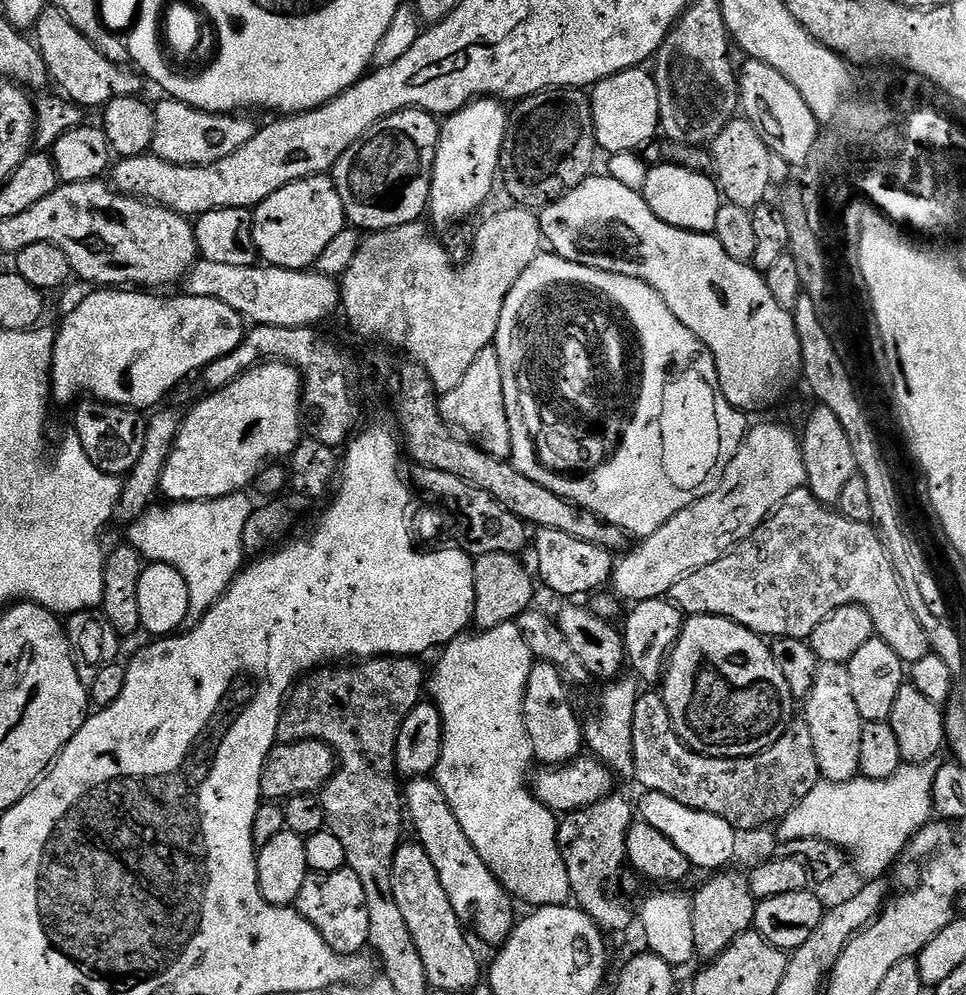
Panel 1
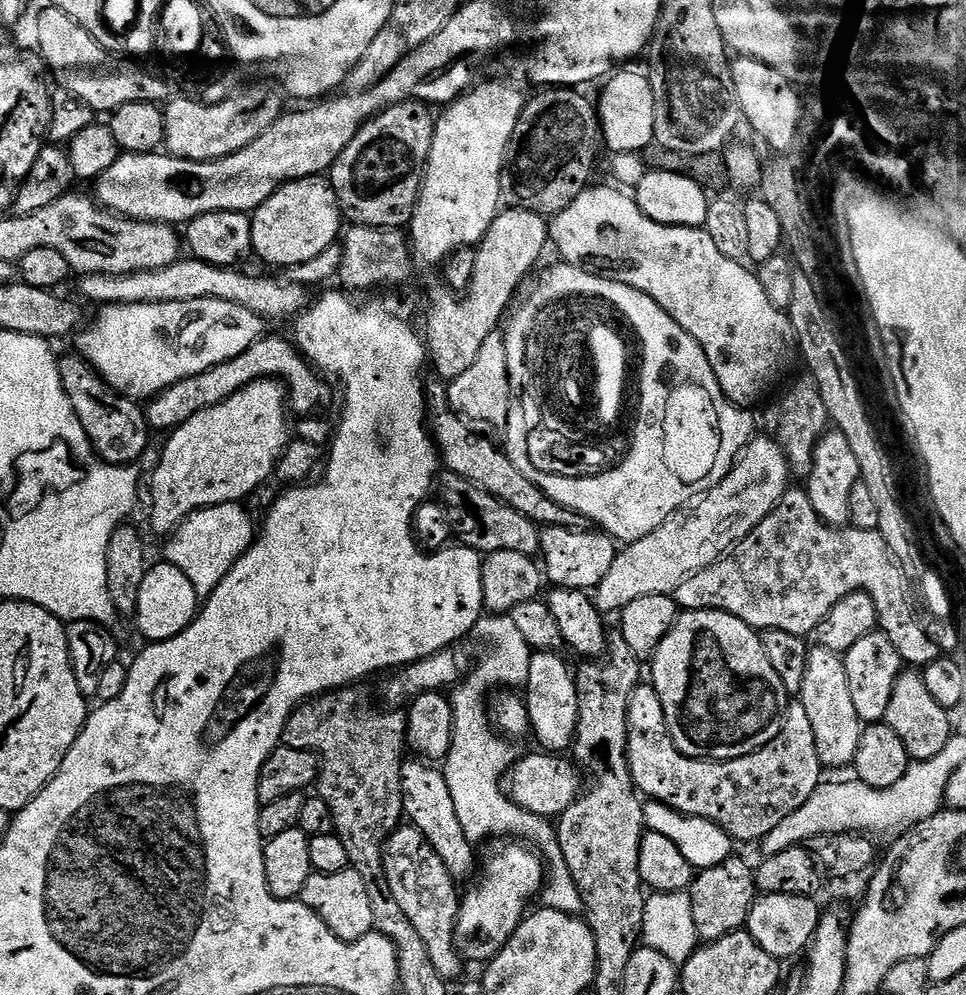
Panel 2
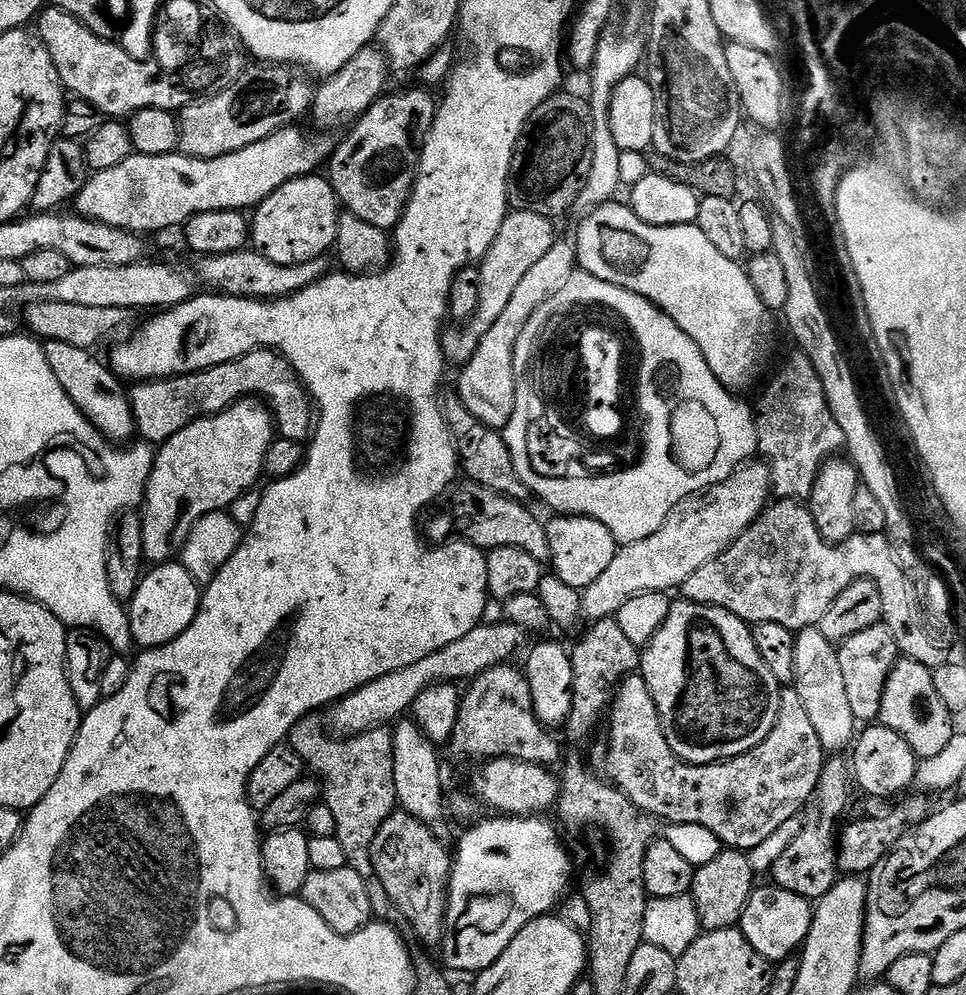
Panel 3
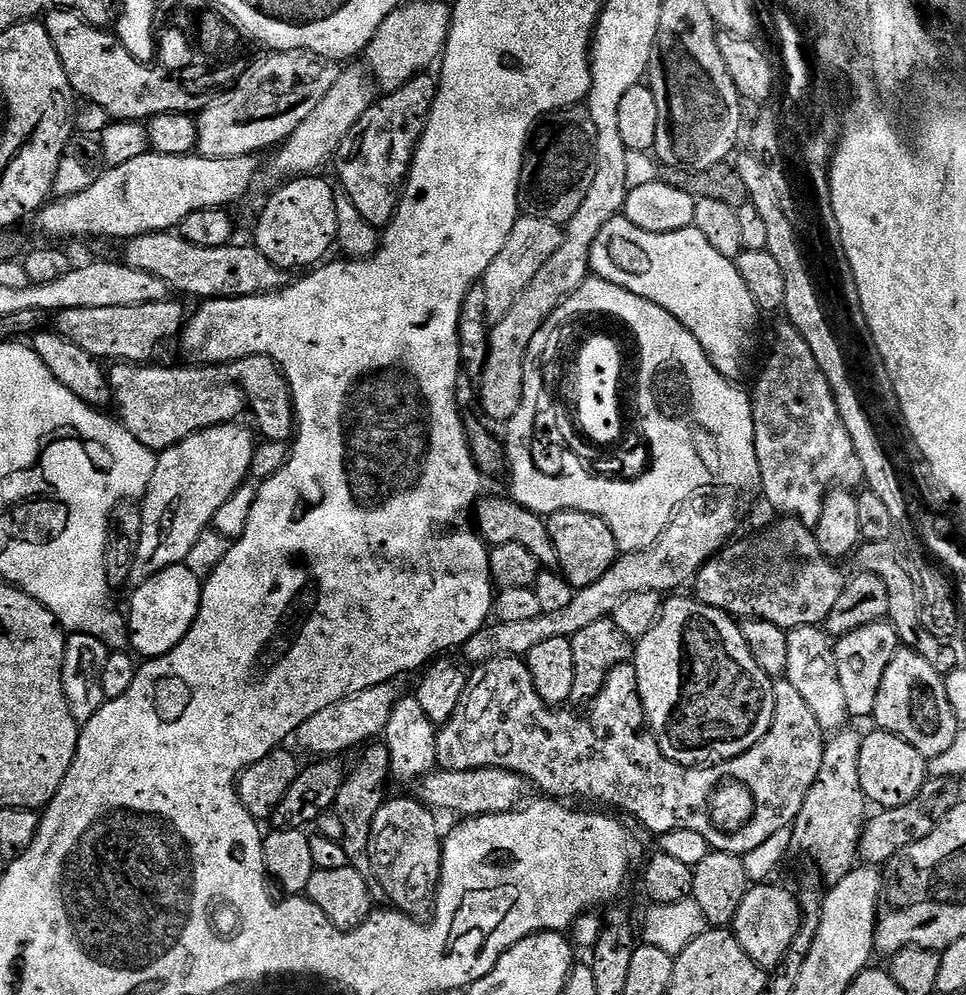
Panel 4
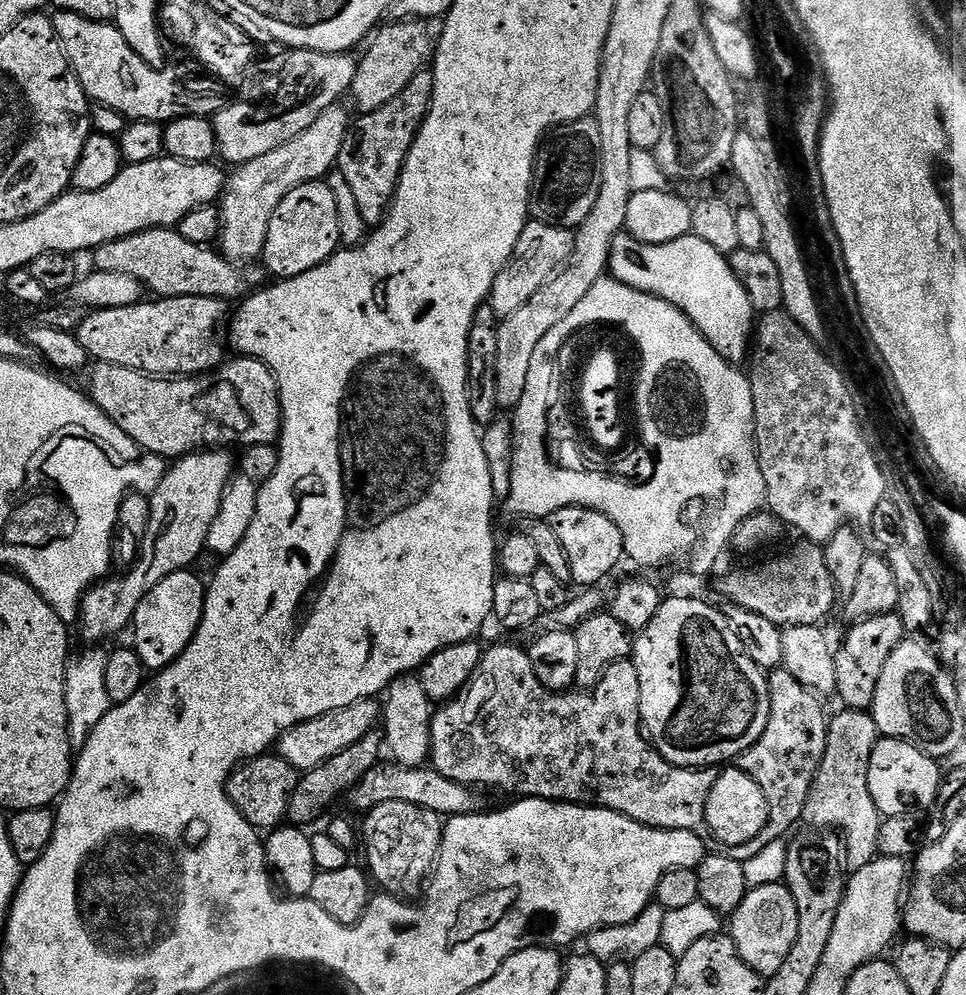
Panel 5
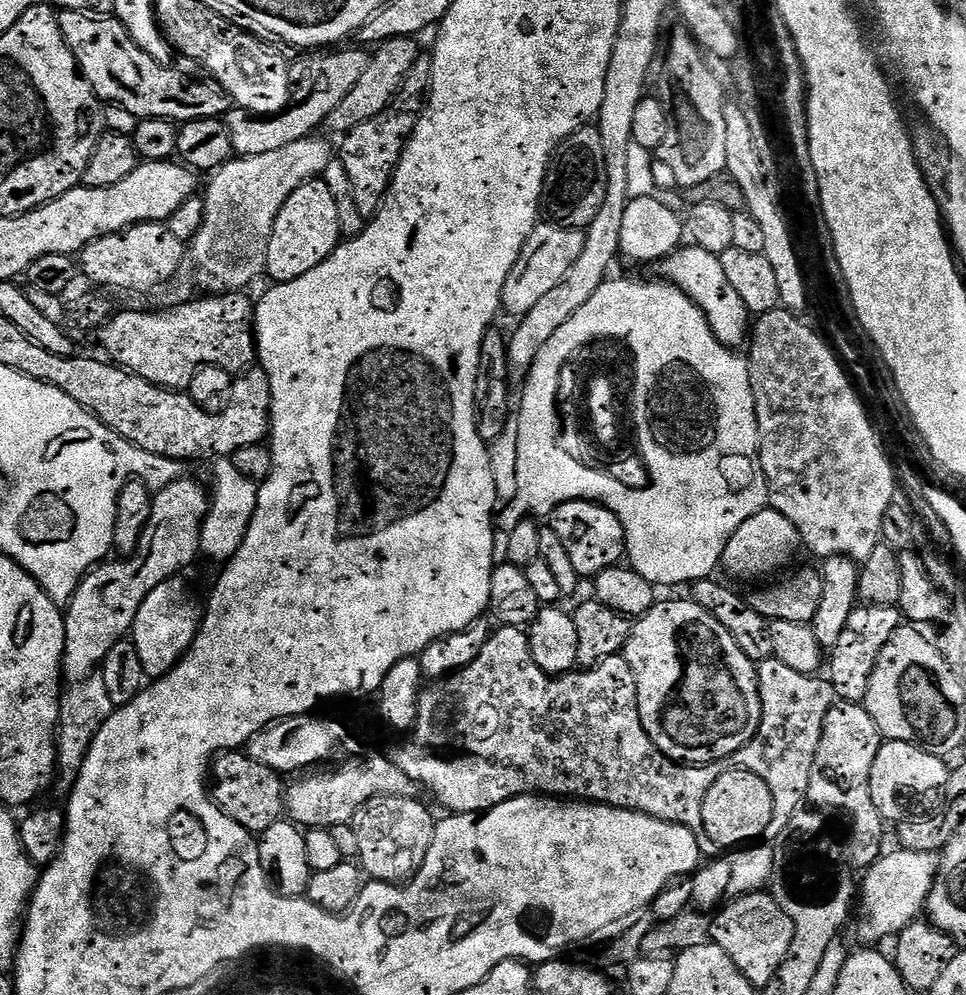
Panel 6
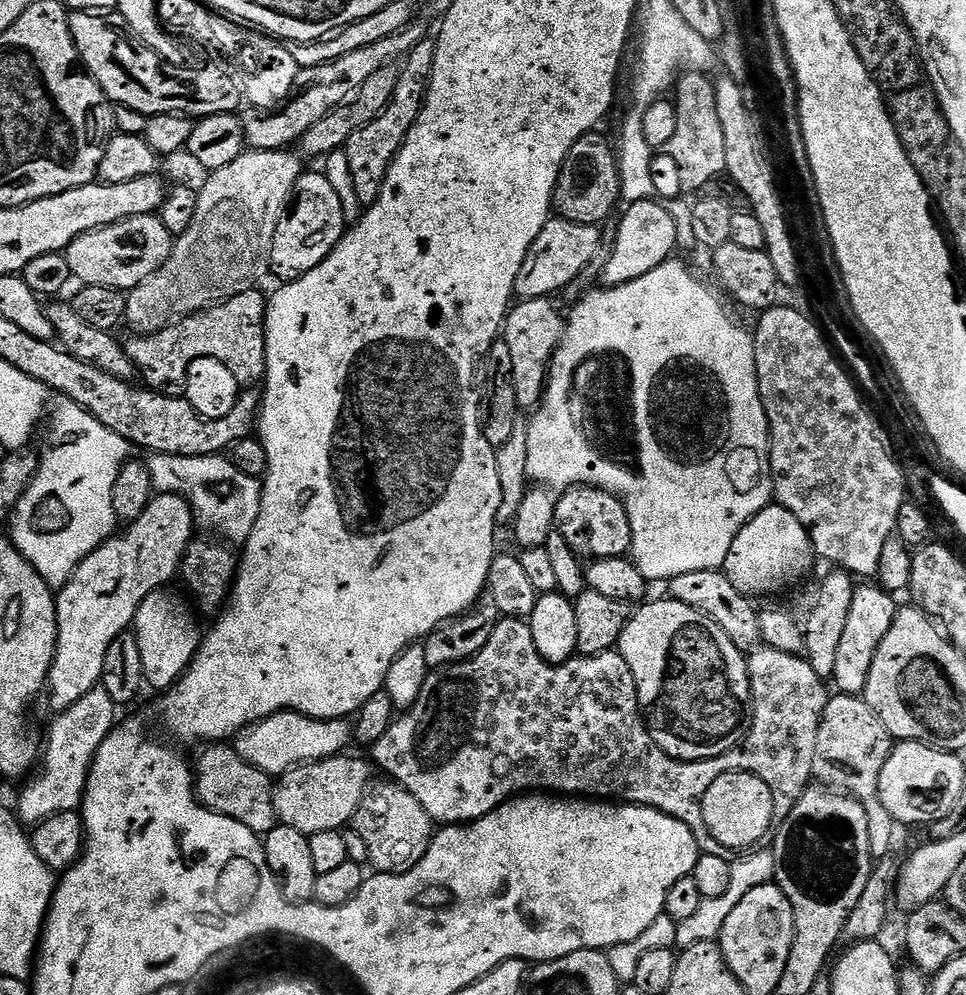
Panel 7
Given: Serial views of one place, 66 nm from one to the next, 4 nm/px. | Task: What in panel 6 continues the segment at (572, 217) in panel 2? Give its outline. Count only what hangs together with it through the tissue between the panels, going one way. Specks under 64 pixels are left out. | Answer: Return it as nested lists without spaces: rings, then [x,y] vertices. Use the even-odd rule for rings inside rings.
[[[681,246],[671,256],[663,258],[662,266],[665,274],[663,277],[683,289],[703,309],[704,316],[707,317],[708,324],[716,336],[728,348],[739,349],[741,347],[739,344],[743,340],[745,343],[750,332],[750,313],[742,298],[738,298],[738,290],[730,286],[730,278],[726,278],[722,271],[720,257],[695,246]]]

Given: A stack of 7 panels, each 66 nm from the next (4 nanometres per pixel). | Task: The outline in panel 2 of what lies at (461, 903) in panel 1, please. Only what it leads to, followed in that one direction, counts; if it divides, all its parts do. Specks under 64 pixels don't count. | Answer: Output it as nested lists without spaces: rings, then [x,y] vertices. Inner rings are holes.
[[[420,758],[407,761],[402,770],[402,802],[404,815],[410,821],[411,827],[418,829],[434,846],[434,854],[442,860],[442,866],[452,879],[462,882],[472,872],[472,867],[477,867],[478,856],[473,841],[466,838],[462,830],[462,822],[458,822],[458,814],[454,810],[454,798],[450,798],[450,786],[446,786],[446,778],[439,767],[425,762]],[[412,819],[412,820],[411,820]]]

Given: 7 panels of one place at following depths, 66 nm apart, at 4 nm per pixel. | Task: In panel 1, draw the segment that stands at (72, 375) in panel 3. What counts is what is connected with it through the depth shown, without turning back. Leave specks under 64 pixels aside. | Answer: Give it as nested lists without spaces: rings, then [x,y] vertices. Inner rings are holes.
[[[95,398],[81,399],[75,408],[74,434],[82,442],[82,450],[86,450],[90,462],[94,462],[94,466],[98,466],[98,470],[107,476],[127,477],[138,458],[142,458],[142,446],[146,446],[147,419],[135,408],[106,404]]]

